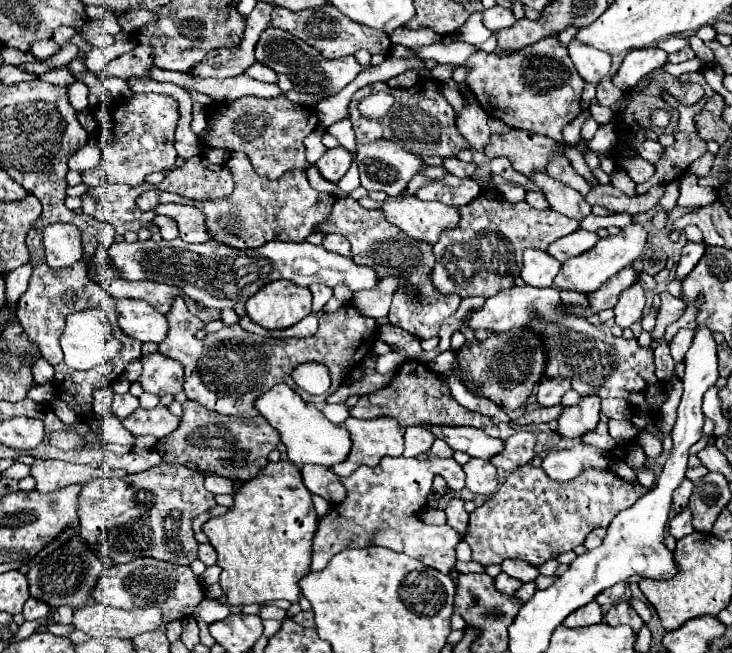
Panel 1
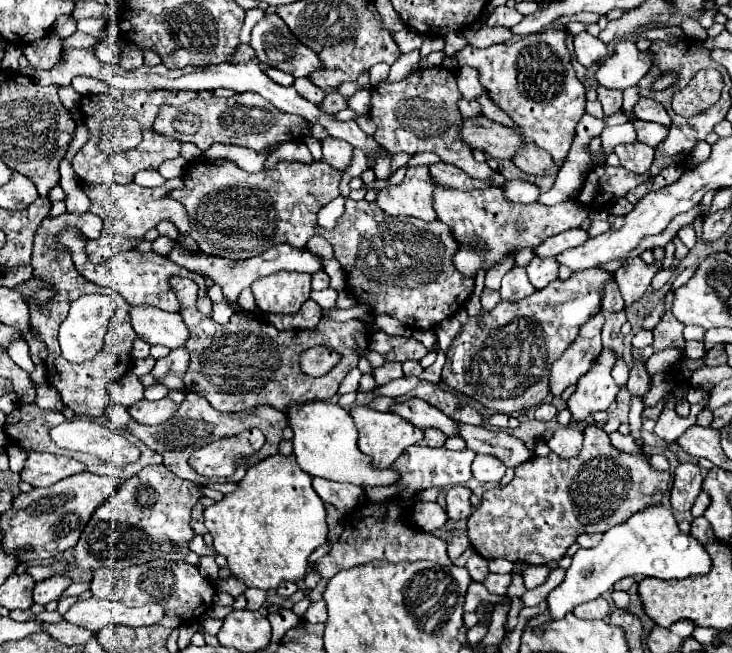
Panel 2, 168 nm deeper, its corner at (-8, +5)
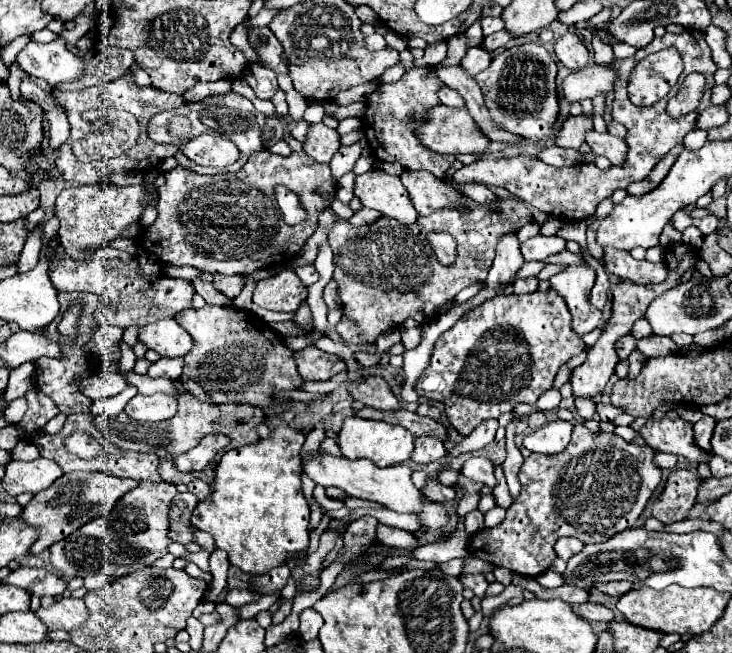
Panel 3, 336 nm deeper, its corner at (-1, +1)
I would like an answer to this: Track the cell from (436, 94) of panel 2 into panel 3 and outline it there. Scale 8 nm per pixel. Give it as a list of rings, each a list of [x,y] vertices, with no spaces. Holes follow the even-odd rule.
[[[413,67],[413,69],[405,71],[405,75],[395,83],[389,83],[389,85],[379,83],[379,87],[369,95],[367,115],[363,119],[365,121],[365,135],[369,141],[369,147],[373,149],[375,157],[379,161],[399,163],[403,169],[409,169],[409,171],[425,169],[439,179],[443,177],[443,173],[451,167],[455,157],[453,155],[439,155],[435,151],[421,147],[421,143],[413,135],[413,129],[415,129],[417,121],[423,119],[427,107],[433,107],[439,103],[437,91],[441,85],[443,83],[437,79],[433,67],[421,67],[421,69]]]

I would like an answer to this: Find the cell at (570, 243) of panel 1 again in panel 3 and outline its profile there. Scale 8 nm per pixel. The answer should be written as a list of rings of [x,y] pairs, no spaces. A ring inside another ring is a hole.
[[[535,235],[527,241],[523,241],[523,245],[521,245],[521,253],[523,253],[525,261],[543,261],[545,257],[555,255],[563,249],[565,249],[565,239],[561,239],[557,235],[551,235],[551,237]]]

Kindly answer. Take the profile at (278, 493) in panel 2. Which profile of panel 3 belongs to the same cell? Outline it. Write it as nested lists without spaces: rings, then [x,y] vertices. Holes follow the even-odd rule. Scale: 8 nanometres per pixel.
[[[279,425],[271,431],[267,439],[229,449],[213,471],[215,479],[211,483],[211,495],[205,501],[201,501],[191,515],[191,525],[211,533],[215,539],[215,547],[227,551],[231,565],[237,565],[245,573],[261,575],[273,567],[283,565],[289,553],[309,547],[309,505],[301,493],[299,451],[303,443],[305,435],[301,431],[295,431],[289,425]]]

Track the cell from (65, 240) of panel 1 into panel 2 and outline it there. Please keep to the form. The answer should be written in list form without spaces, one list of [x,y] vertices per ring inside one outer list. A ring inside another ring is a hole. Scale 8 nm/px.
[[[66,227],[62,229],[58,235],[56,235],[56,241],[62,249],[70,251],[72,253],[72,261],[76,265],[76,269],[86,277],[90,279],[92,283],[96,285],[102,285],[102,287],[110,287],[114,289],[116,293],[120,293],[130,305],[154,305],[154,307],[160,307],[164,311],[179,312],[180,305],[176,295],[172,293],[170,289],[170,277],[180,276],[179,271],[182,271],[180,267],[176,267],[176,263],[170,263],[166,257],[162,255],[140,255],[138,251],[128,251],[128,253],[120,253],[120,255],[114,255],[112,259],[104,261],[104,263],[92,263],[88,259],[88,253],[86,253],[86,243],[88,239],[76,229],[76,227]]]

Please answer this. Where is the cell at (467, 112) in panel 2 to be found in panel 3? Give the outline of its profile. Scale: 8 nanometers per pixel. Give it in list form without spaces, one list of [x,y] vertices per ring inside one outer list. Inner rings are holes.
[[[443,85],[441,89],[439,89],[439,101],[443,103],[443,105],[447,105],[447,107],[465,107],[465,103],[463,103],[463,97],[461,95],[457,95],[457,91],[453,91],[453,89],[449,89],[447,85]]]

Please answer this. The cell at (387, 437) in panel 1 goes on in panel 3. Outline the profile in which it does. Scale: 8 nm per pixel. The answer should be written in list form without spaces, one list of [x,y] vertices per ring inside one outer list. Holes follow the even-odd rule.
[[[347,417],[343,421],[343,427],[339,431],[337,443],[343,451],[345,457],[349,459],[369,459],[377,467],[391,467],[407,461],[413,453],[413,441],[415,437],[401,425],[391,425],[385,421],[371,421],[371,419],[361,419],[361,417]]]

